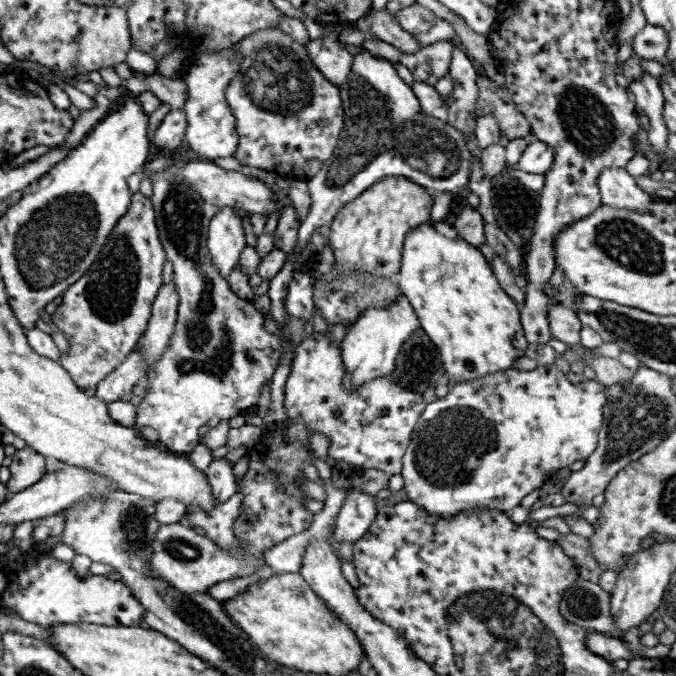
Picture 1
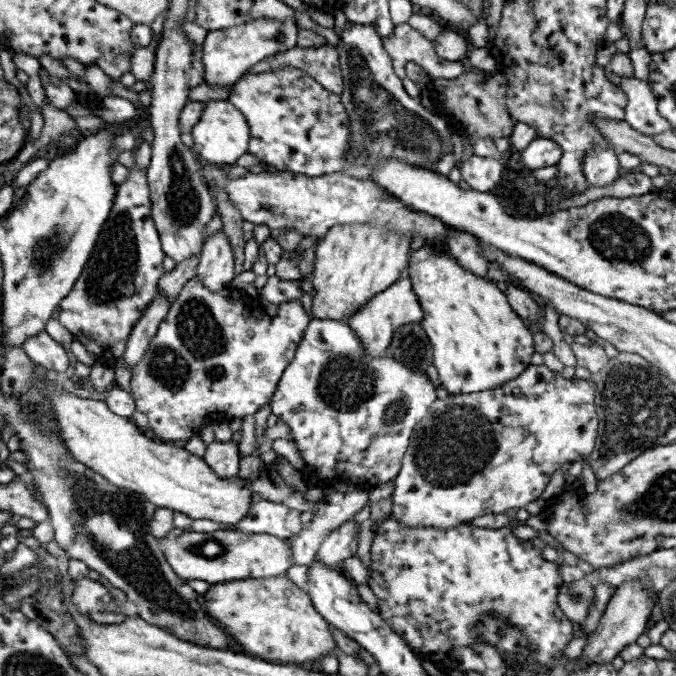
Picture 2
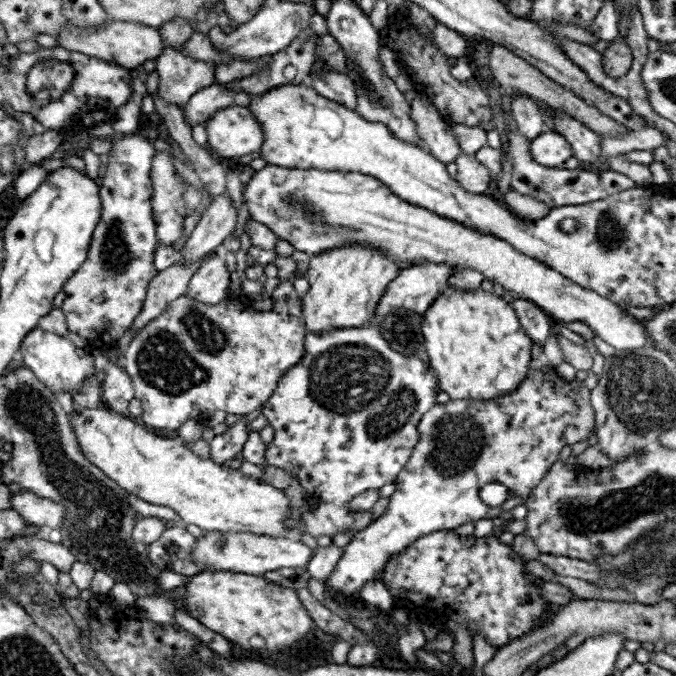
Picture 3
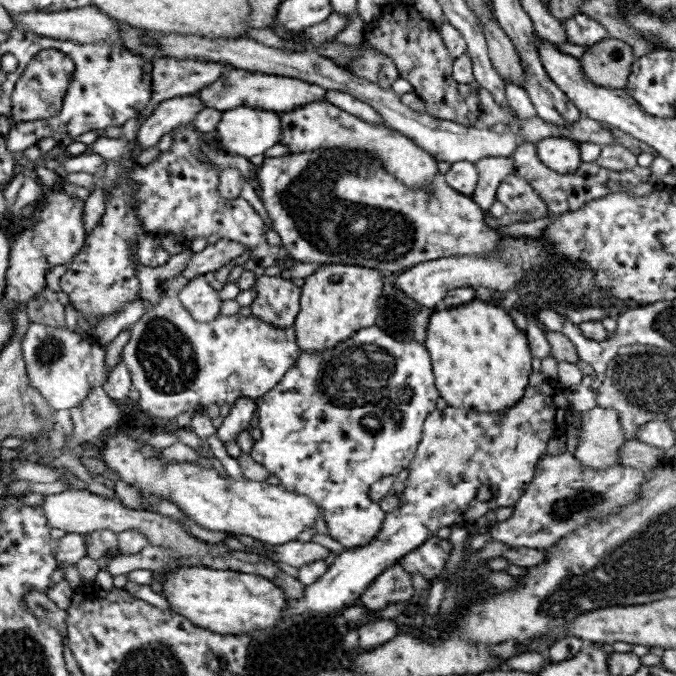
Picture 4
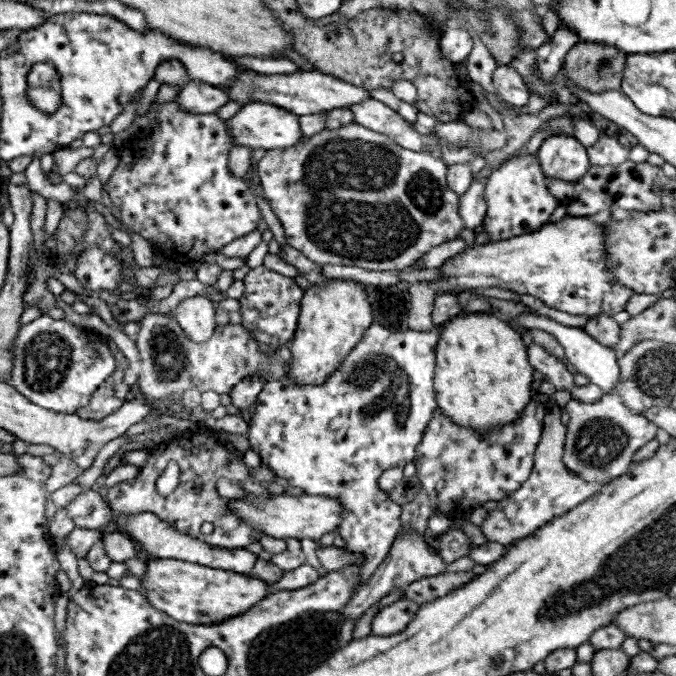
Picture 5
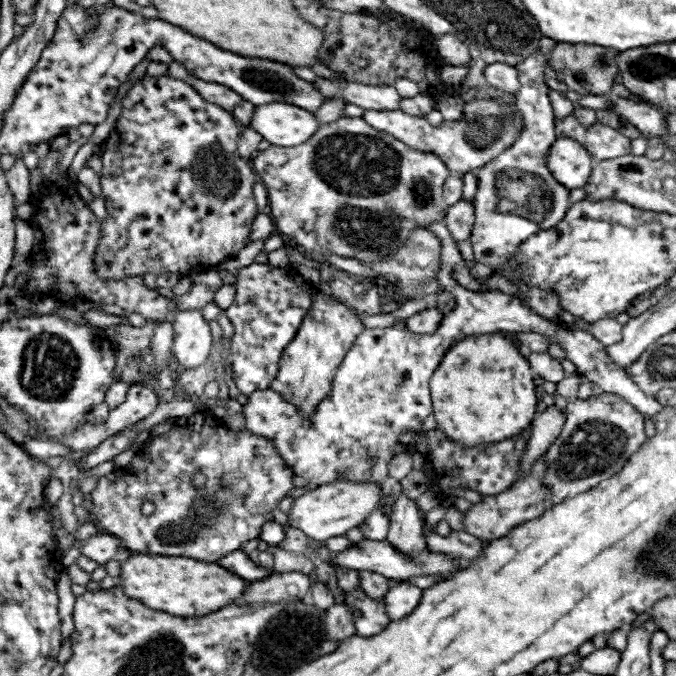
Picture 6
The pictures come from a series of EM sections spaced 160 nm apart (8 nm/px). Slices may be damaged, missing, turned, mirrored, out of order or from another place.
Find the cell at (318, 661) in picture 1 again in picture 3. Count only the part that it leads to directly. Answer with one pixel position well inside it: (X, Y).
(238, 607)

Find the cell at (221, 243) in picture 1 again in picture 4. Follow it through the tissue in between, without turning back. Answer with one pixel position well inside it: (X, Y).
(201, 301)

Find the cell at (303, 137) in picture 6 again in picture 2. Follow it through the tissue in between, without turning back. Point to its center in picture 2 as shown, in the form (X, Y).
(221, 136)

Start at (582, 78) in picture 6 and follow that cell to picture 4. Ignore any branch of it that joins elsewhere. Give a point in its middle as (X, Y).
(606, 63)

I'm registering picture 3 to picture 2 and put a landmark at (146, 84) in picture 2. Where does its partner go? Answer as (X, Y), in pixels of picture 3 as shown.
(146, 84)

